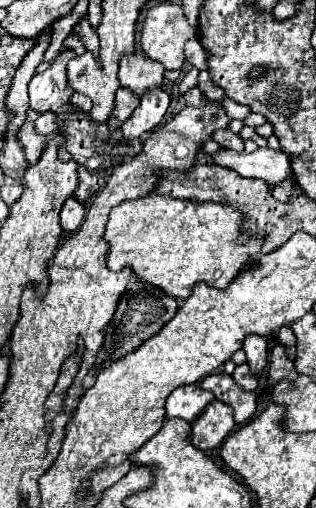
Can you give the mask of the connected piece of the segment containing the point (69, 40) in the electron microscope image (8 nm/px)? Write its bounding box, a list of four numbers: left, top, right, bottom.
[60,35,86,55]

